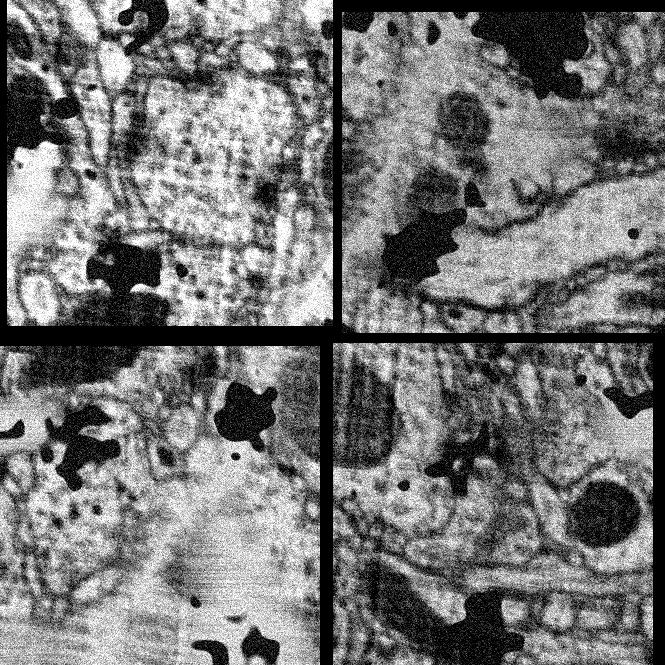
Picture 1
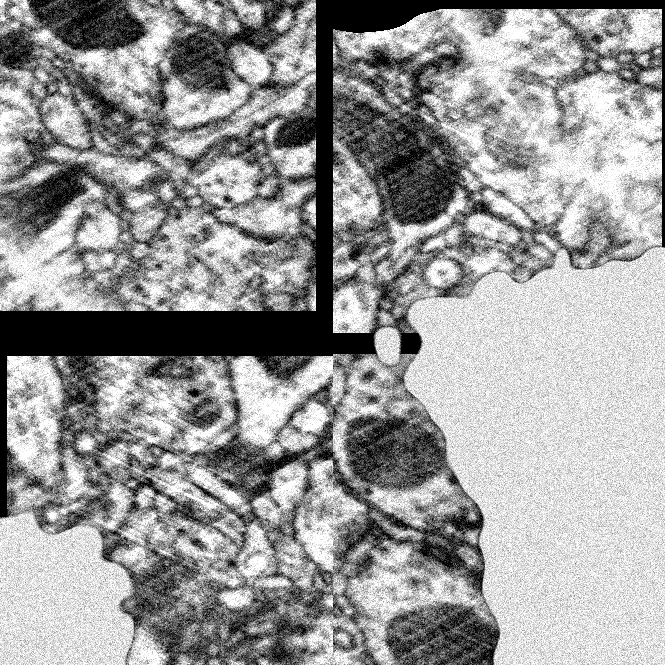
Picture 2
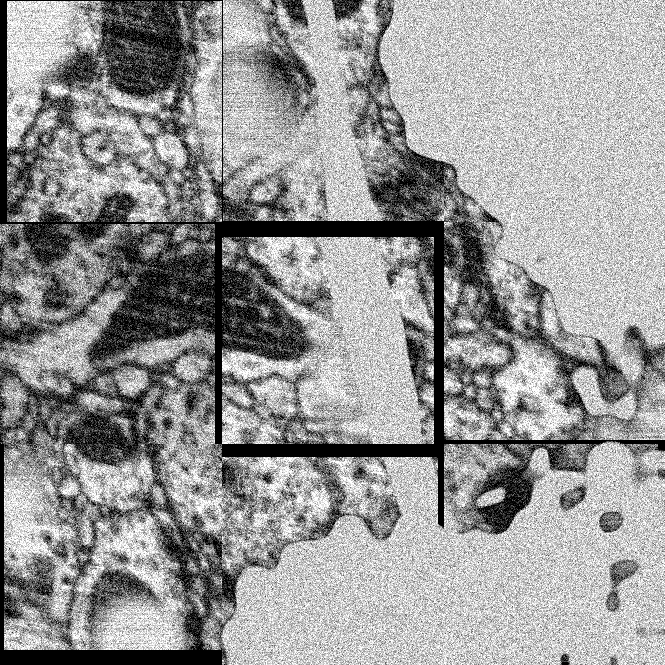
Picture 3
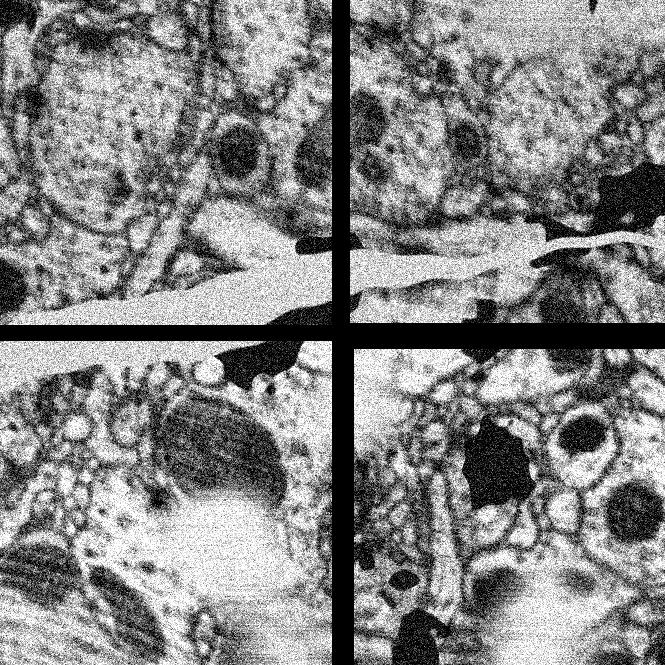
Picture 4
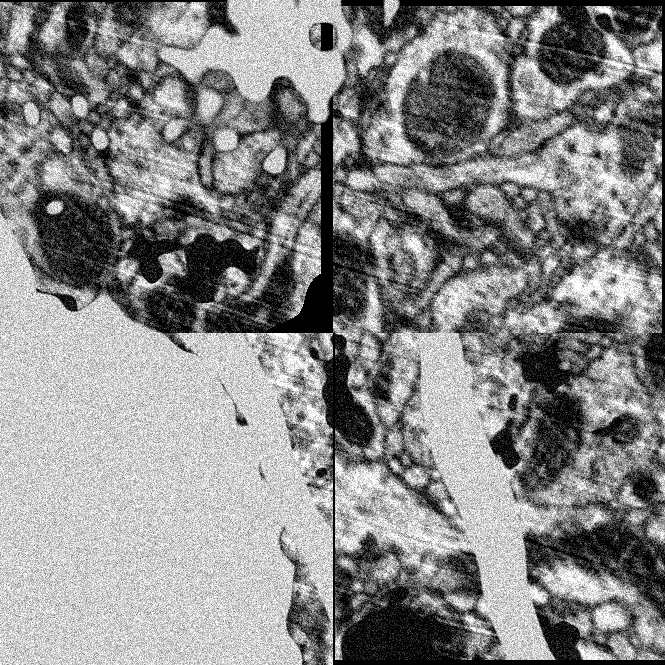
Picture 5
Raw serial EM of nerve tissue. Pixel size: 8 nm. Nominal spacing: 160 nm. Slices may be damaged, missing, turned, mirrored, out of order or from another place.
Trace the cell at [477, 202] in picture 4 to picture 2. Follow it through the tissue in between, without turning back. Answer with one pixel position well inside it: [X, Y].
[62, 116]

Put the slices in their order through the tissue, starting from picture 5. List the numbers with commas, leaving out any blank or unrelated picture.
5, 3, 2, 4, 1

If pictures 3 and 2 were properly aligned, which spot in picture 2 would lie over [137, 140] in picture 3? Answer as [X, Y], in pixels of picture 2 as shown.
[465, 242]

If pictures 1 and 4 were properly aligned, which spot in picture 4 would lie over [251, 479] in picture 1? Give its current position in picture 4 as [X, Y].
[126, 511]

